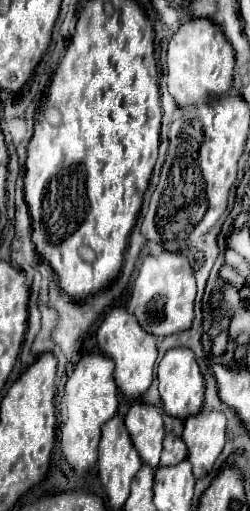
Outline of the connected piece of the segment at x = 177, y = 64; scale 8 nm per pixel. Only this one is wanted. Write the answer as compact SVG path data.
M192 18L178 28L178 34L174 34L168 42L166 64L168 90L180 108L192 106L204 96L226 94L232 86L234 50L222 34L222 28L208 18Z

